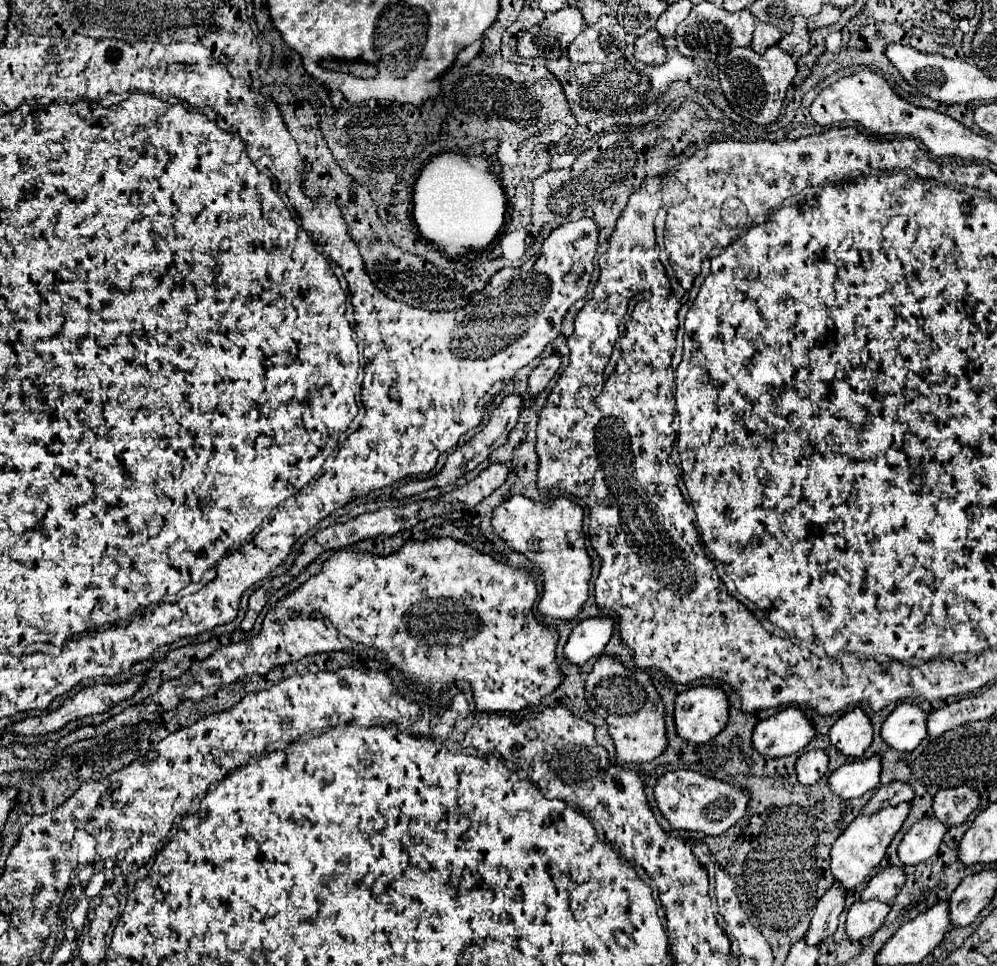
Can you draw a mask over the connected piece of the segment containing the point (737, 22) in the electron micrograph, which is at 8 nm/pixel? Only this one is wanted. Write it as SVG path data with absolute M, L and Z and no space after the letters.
M703 1L699 5L693 5L689 17L677 27L675 39L677 39L677 49L681 55L715 59L719 55L727 55L733 47L749 47L753 39L753 29L755 29L755 17L747 9L729 13L723 7Z

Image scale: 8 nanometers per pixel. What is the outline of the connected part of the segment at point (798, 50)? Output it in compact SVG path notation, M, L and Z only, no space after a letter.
M797 15L793 19L793 31L789 35L785 35L777 43L777 47L783 49L783 51L787 51L793 57L801 57L801 55L807 55L809 53L809 49L811 49L809 29L807 29L807 21L801 15Z

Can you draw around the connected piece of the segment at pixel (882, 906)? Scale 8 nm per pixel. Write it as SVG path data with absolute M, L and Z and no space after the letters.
M855 901L847 911L847 935L849 939L863 939L873 935L889 915L891 907L883 901Z

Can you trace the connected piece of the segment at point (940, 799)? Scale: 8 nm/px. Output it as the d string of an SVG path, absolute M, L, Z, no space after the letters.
M969 785L941 789L933 799L933 813L945 825L961 825L977 807L981 795Z

